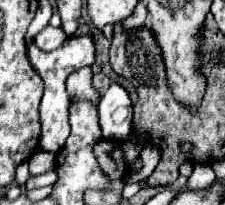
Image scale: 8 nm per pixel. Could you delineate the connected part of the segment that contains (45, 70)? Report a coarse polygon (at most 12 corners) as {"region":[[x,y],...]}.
{"region":[[72,36],[56,52],[28,50],[44,80],[40,146],[64,146],[70,96],[64,82],[94,64],[94,38]]}

